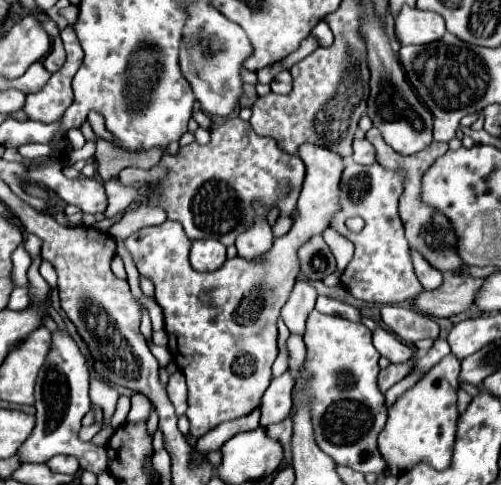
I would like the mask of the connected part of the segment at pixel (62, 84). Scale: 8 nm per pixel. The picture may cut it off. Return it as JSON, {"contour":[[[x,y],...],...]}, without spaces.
{"contour":[[[66,26],[60,32],[64,44],[66,44],[66,62],[64,66],[50,76],[46,86],[34,94],[26,96],[26,102],[22,106],[22,112],[28,116],[28,120],[38,122],[58,122],[66,108],[74,100],[72,92],[72,78],[76,70],[80,68],[80,62],[84,58],[84,50],[78,42],[78,36],[72,26]]]}

